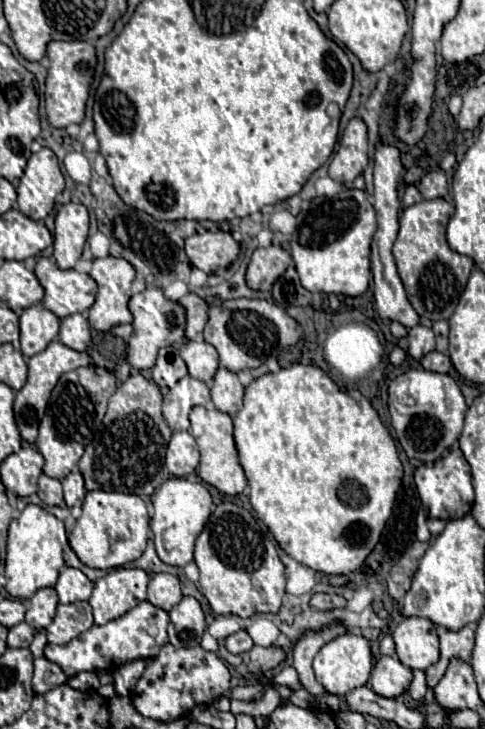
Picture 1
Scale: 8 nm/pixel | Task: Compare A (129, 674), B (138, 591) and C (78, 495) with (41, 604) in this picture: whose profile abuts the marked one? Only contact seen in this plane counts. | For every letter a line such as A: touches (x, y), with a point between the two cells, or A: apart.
A: apart
B: apart
C: apart

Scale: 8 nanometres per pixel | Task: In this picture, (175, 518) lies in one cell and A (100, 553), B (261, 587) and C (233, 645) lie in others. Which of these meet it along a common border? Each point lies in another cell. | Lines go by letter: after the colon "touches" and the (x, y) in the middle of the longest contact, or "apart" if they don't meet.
A: touches (149, 521)
B: touches (200, 532)
C: apart

